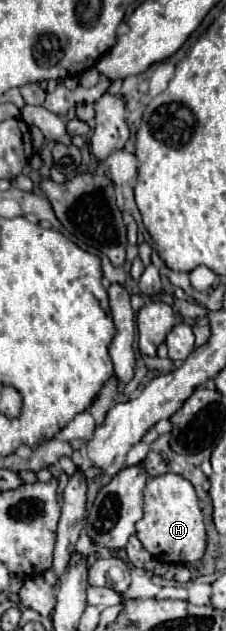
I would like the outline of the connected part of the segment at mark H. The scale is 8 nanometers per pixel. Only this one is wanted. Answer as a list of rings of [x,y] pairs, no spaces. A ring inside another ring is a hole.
[[[176,473],[148,479],[144,487],[144,517],[136,523],[136,535],[146,551],[160,563],[194,563],[206,551],[206,529],[194,485]]]

